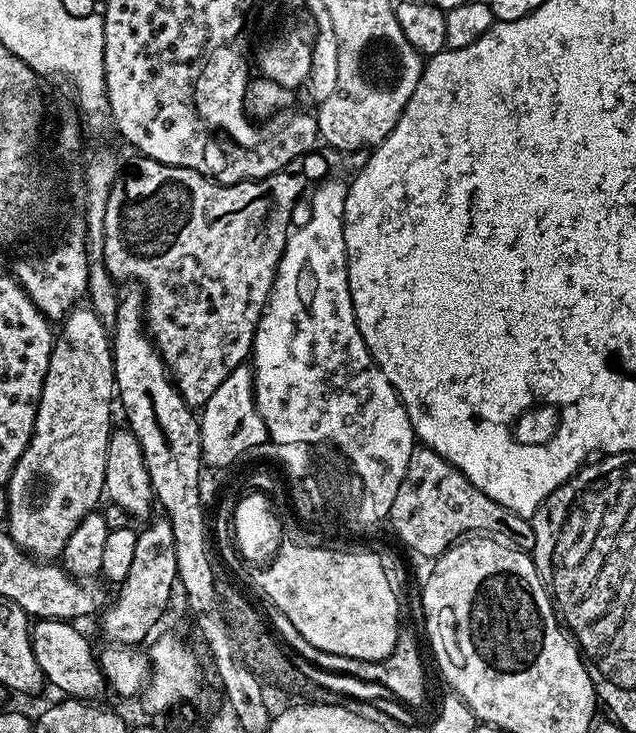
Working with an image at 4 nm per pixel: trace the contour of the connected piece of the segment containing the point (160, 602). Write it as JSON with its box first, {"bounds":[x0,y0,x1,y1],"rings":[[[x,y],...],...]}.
{"bounds":[103,518,180,645],"rings":[[[166,518],[156,519],[149,519],[137,531],[134,563],[130,565],[130,574],[126,574],[126,578],[119,585],[120,593],[117,594],[116,601],[113,604],[111,601],[103,609],[105,641],[114,644],[143,645],[153,635],[152,627],[163,618],[164,611],[172,600],[172,591],[177,591],[180,571],[172,523]]]}

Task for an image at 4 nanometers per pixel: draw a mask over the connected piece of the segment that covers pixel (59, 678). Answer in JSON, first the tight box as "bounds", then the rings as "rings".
{"bounds":[31,619,106,702],"rings":[[[37,619],[31,625],[32,649],[34,658],[38,658],[38,666],[49,685],[64,692],[65,697],[83,700],[85,702],[96,698],[96,695],[106,688],[104,669],[100,667],[97,653],[92,652],[92,644],[79,632],[75,623],[66,620]]]}

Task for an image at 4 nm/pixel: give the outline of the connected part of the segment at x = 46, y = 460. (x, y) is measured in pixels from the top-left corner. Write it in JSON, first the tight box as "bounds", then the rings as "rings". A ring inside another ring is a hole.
{"bounds":[6,306,116,562],"rings":[[[77,306],[64,317],[59,325],[58,331],[55,333],[52,341],[52,353],[50,354],[50,362],[46,370],[46,378],[42,386],[42,394],[38,402],[38,410],[36,411],[36,421],[34,422],[34,430],[30,442],[26,446],[26,450],[18,458],[18,462],[12,468],[12,475],[8,477],[6,485],[6,495],[8,498],[8,519],[6,521],[6,531],[11,536],[14,543],[21,548],[29,556],[40,562],[52,562],[63,553],[66,542],[70,538],[70,534],[74,534],[74,530],[78,526],[78,522],[82,522],[82,518],[86,518],[91,512],[97,511],[96,504],[105,495],[104,479],[106,478],[106,450],[108,443],[114,431],[114,423],[112,424],[112,404],[114,408],[114,393],[116,390],[116,375],[112,369],[112,344],[110,341],[109,329],[102,326],[102,322],[98,318],[98,314],[94,314],[94,310],[90,306]]]}

